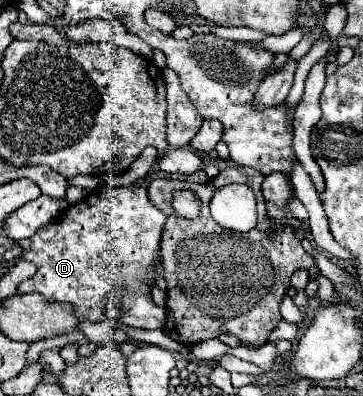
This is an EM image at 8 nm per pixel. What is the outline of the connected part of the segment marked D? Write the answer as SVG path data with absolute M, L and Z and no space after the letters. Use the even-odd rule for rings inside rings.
M198 170L191 175L167 174L164 172L153 173L138 180L130 186L109 187L102 186L91 192L78 204L68 206L64 210L64 216L56 218L54 222L42 226L34 236L26 238L26 242L16 242L22 246L22 260L28 260L36 264L36 274L28 280L22 280L18 284L18 294L28 294L28 292L38 292L50 302L66 302L78 310L78 318L88 320L88 322L102 322L108 320L108 300L110 306L120 306L120 324L124 326L134 326L134 328L144 328L144 330L160 330L166 324L166 310L158 308L152 298L150 298L150 286L154 284L154 278L148 280L154 260L158 260L158 250L160 250L160 236L164 228L164 214L158 212L158 208L150 202L148 198L148 184L155 178L171 178L186 180L198 184L206 183L209 179L204 170ZM122 288L122 296L116 298L116 292Z

